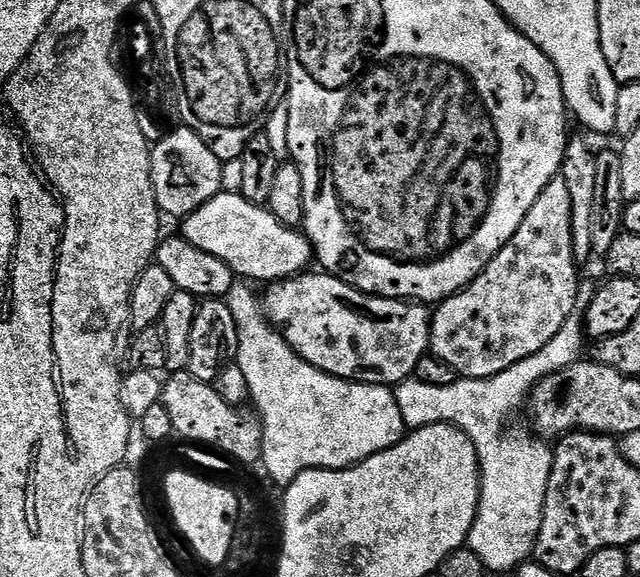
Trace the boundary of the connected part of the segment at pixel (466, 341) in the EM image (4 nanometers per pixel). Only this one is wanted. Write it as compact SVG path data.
M557 175L546 183L542 195L534 199L534 207L526 211L526 219L522 219L522 227L514 231L510 243L494 255L492 262L465 289L435 306L428 340L431 356L450 363L457 378L486 379L506 371L506 367L514 367L514 363L534 355L534 351L542 351L562 328L562 323L570 319L582 280L581 274L576 274L578 262L571 227L570 191L566 188L566 179Z

